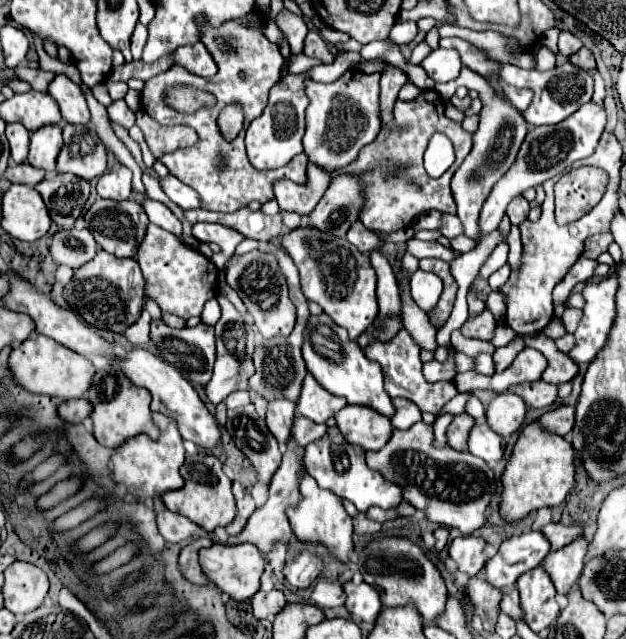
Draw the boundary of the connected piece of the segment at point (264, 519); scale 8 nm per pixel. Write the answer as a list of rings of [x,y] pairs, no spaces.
[[[290,439],[288,441],[288,449],[286,449],[286,453],[282,457],[282,463],[280,463],[278,471],[272,477],[268,501],[264,503],[264,507],[254,511],[254,515],[248,519],[248,525],[244,527],[244,531],[230,541],[232,545],[248,541],[248,543],[254,543],[264,557],[268,557],[270,551],[274,549],[276,541],[282,541],[282,543],[288,541],[288,537],[292,535],[292,527],[288,523],[286,509],[288,507],[296,507],[296,503],[300,503],[300,487],[298,485],[300,485],[300,467],[304,467],[304,463],[302,463],[302,453],[298,453],[298,451],[300,451],[298,443],[294,439]]]

